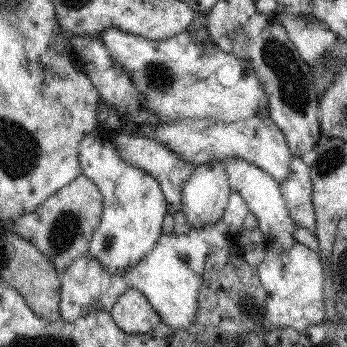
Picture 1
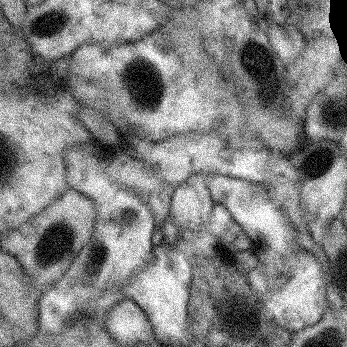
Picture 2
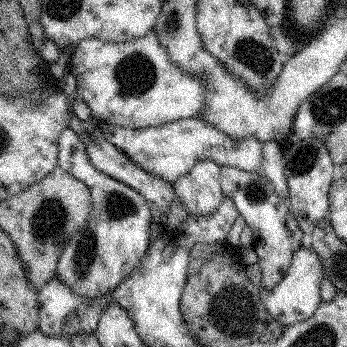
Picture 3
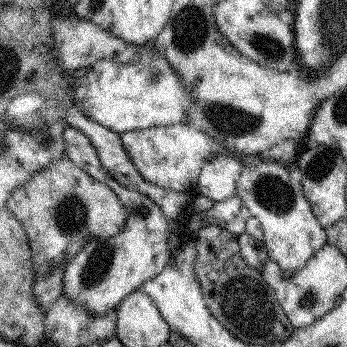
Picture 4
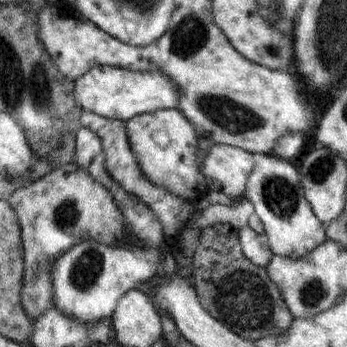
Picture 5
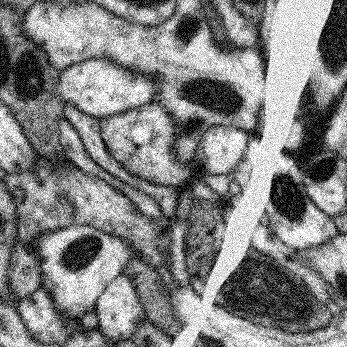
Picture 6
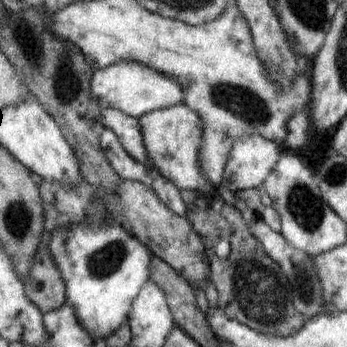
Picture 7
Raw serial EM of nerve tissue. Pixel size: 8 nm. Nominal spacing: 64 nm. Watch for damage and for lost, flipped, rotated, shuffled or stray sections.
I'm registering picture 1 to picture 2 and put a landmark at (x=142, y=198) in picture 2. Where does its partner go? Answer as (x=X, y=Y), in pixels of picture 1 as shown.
(x=149, y=182)

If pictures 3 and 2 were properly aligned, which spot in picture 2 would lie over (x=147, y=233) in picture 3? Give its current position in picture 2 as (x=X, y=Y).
(x=151, y=242)

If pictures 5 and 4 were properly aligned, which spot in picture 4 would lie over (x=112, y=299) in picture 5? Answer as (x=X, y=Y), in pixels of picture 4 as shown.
(x=116, y=302)

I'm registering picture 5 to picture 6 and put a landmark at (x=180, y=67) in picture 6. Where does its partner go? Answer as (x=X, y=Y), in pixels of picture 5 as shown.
(x=184, y=77)

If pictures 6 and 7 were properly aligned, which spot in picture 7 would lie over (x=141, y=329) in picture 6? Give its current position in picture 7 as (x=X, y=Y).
(x=172, y=339)

